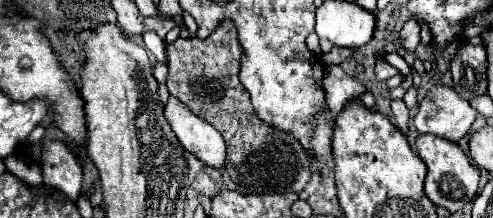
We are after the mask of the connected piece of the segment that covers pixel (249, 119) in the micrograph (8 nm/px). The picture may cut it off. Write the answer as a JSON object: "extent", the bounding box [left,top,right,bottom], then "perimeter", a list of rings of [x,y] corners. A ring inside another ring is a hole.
{"extent":[165,20,311,194],"perimeter":[[[223,20],[207,40],[177,38],[165,48],[169,68],[167,88],[187,104],[193,114],[221,132],[227,144],[225,170],[231,180],[247,194],[301,192],[311,180],[311,158],[291,134],[285,134],[255,116],[249,94],[237,78],[243,50],[231,20]]]}

